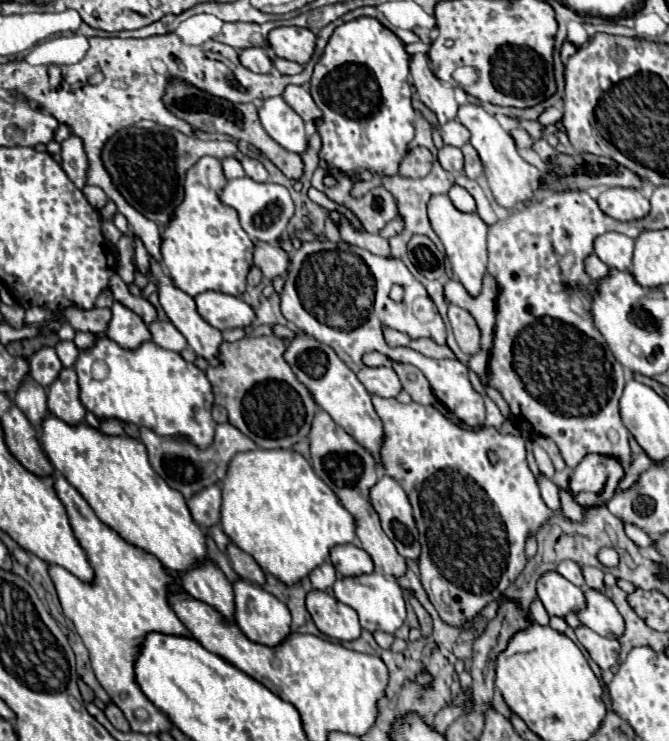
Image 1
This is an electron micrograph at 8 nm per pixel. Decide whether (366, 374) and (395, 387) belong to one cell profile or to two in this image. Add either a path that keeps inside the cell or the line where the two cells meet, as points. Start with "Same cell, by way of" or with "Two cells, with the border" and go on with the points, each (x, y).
Same cell, by way of (381, 376)

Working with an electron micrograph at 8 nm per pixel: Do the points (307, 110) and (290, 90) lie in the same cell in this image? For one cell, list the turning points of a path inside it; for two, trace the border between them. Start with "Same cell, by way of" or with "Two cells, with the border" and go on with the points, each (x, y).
Same cell, by way of (304, 106)

